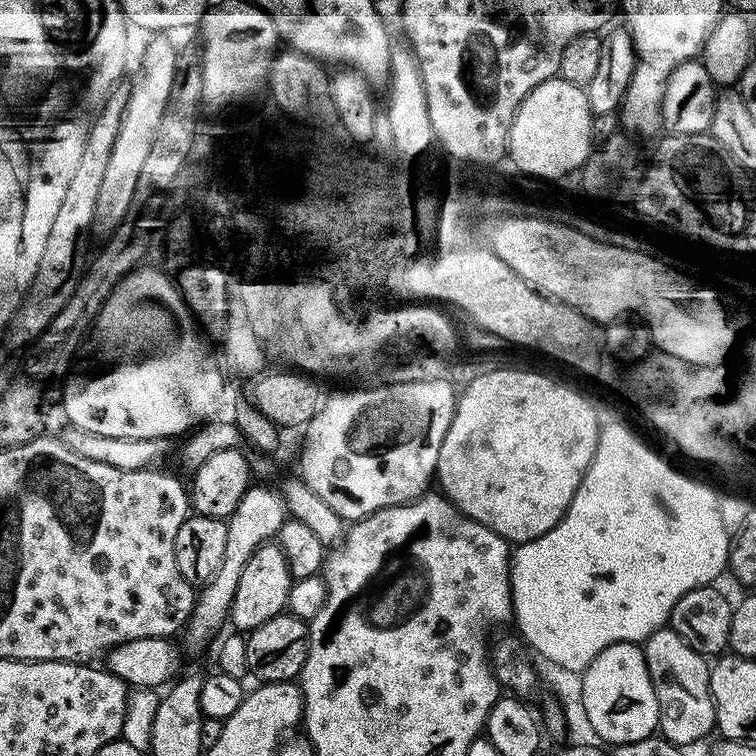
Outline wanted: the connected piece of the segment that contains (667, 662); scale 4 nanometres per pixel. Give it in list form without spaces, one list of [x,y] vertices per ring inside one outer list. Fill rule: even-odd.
[[[670,626],[658,628],[643,641],[646,670],[655,688],[659,700],[660,723],[658,725],[661,737],[667,741],[687,746],[704,737],[715,729],[716,711],[713,706],[712,693],[709,690],[709,661],[698,654]]]

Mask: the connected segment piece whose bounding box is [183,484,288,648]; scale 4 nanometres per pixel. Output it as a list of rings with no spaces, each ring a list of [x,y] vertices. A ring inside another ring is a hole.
[[[266,484],[251,485],[227,519],[225,557],[222,558],[222,567],[211,582],[199,589],[196,605],[192,607],[192,616],[188,619],[186,631],[183,633],[185,642],[192,648],[202,647],[223,623],[227,623],[228,612],[232,608],[234,593],[238,588],[243,567],[261,545],[271,541],[279,533],[288,518],[283,495],[278,490],[274,491],[264,485]]]

